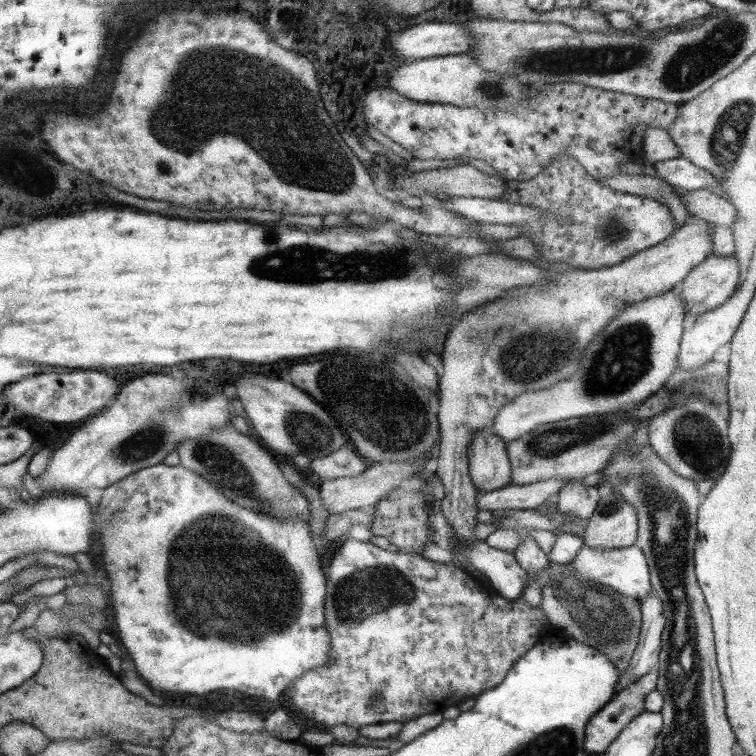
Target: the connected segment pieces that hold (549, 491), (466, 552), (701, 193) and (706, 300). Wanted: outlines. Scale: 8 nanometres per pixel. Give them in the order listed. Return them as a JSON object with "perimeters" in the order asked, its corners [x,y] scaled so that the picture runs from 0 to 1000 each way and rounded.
{"perimeters":[[[[728,632],[706,640],[672,642],[646,651],[634,651],[630,672],[634,675],[706,673],[717,664],[739,653],[755,632]]],[[[611,716],[611,733],[620,746],[647,766],[648,775],[668,792],[683,794],[698,775],[698,761],[681,738],[681,731],[651,725],[643,716]]],[[[937,250],[905,253],[899,263],[907,271],[909,283],[958,300],[968,300],[974,294],[971,269]]],[[[971,336],[939,337],[902,372],[906,413],[921,418],[964,397],[979,377],[979,354]]]]}

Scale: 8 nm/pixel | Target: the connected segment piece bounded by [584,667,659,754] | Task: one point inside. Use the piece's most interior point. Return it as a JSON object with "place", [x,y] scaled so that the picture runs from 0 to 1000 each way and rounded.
{"place":[798,963]}

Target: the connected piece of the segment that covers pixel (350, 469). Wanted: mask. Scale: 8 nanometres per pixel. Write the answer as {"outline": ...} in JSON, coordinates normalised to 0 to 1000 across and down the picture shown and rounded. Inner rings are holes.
{"outline":[[[455,589],[429,606],[410,607],[409,619],[418,624],[426,636],[431,636],[452,630],[476,630],[476,624],[481,624],[488,615],[464,589]]]}

